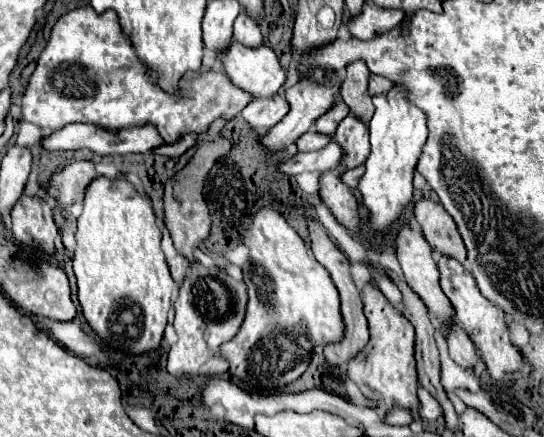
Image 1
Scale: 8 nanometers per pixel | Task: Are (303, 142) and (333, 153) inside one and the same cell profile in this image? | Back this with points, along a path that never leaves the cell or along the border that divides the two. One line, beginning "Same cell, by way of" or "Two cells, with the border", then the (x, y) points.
Two cells, with the border (298, 152), (309, 153), (312, 151), (317, 151), (318, 149), (322, 149), (322, 147), (325, 147), (331, 141), (332, 137)

